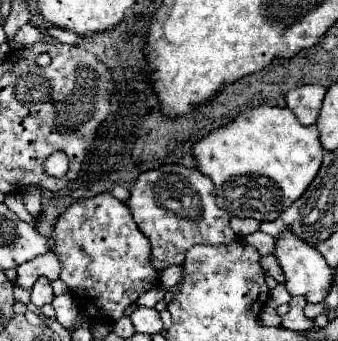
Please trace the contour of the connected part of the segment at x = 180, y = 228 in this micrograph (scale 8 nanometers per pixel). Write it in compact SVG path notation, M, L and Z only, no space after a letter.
M171 163L141 173L131 187L127 205L133 213L139 231L151 241L151 265L157 271L163 271L169 265L181 265L187 249L191 249L193 245L229 245L231 241L237 239L237 235L231 233L229 215L215 205L215 189L211 179L191 167Z

